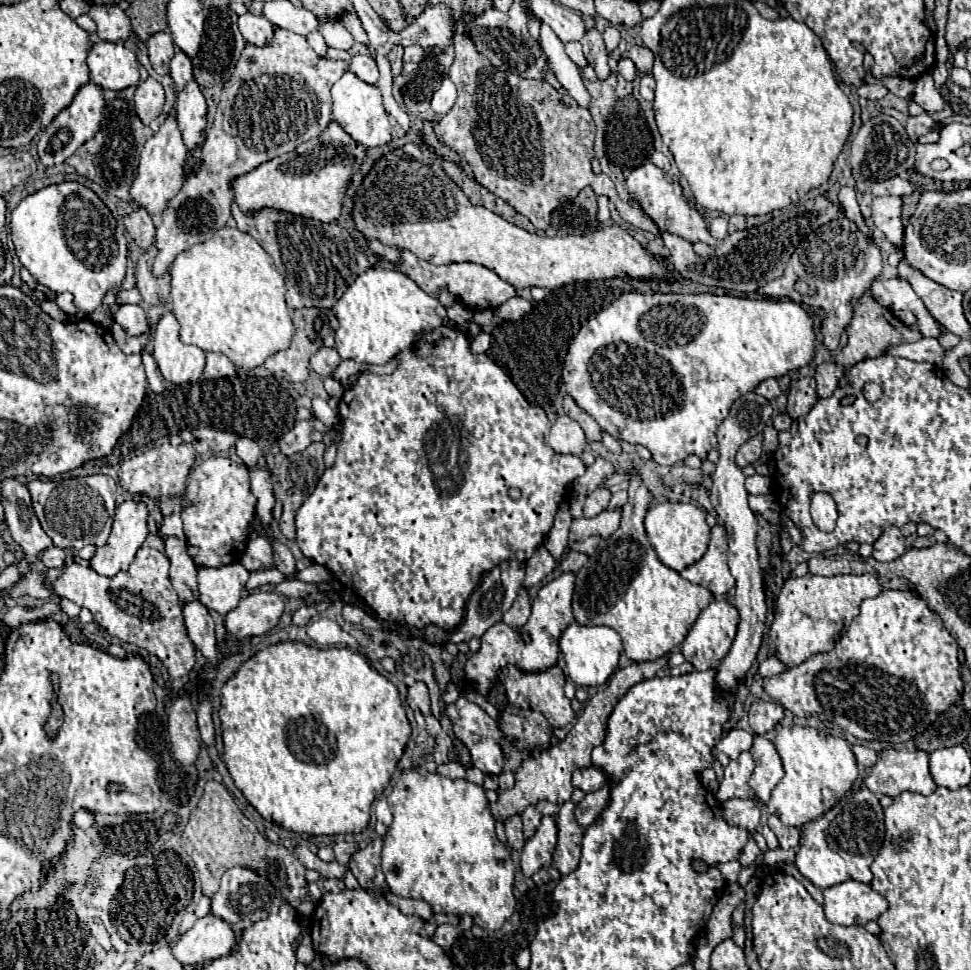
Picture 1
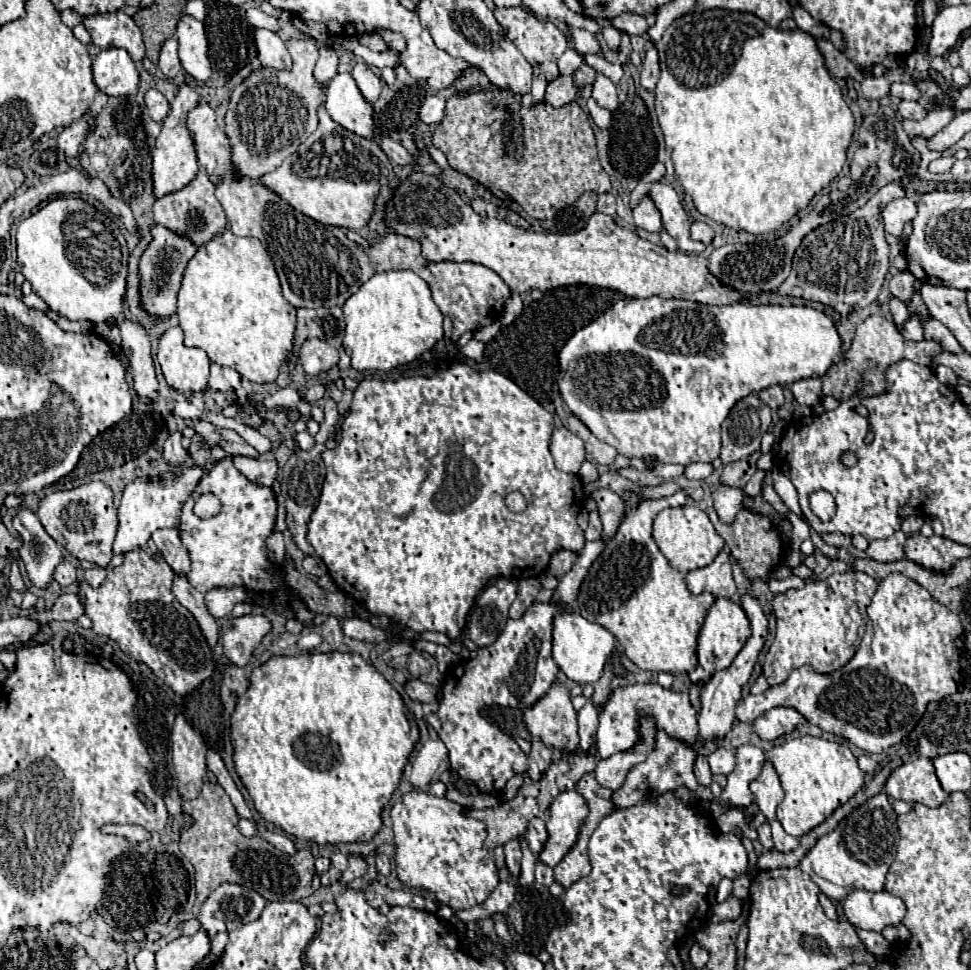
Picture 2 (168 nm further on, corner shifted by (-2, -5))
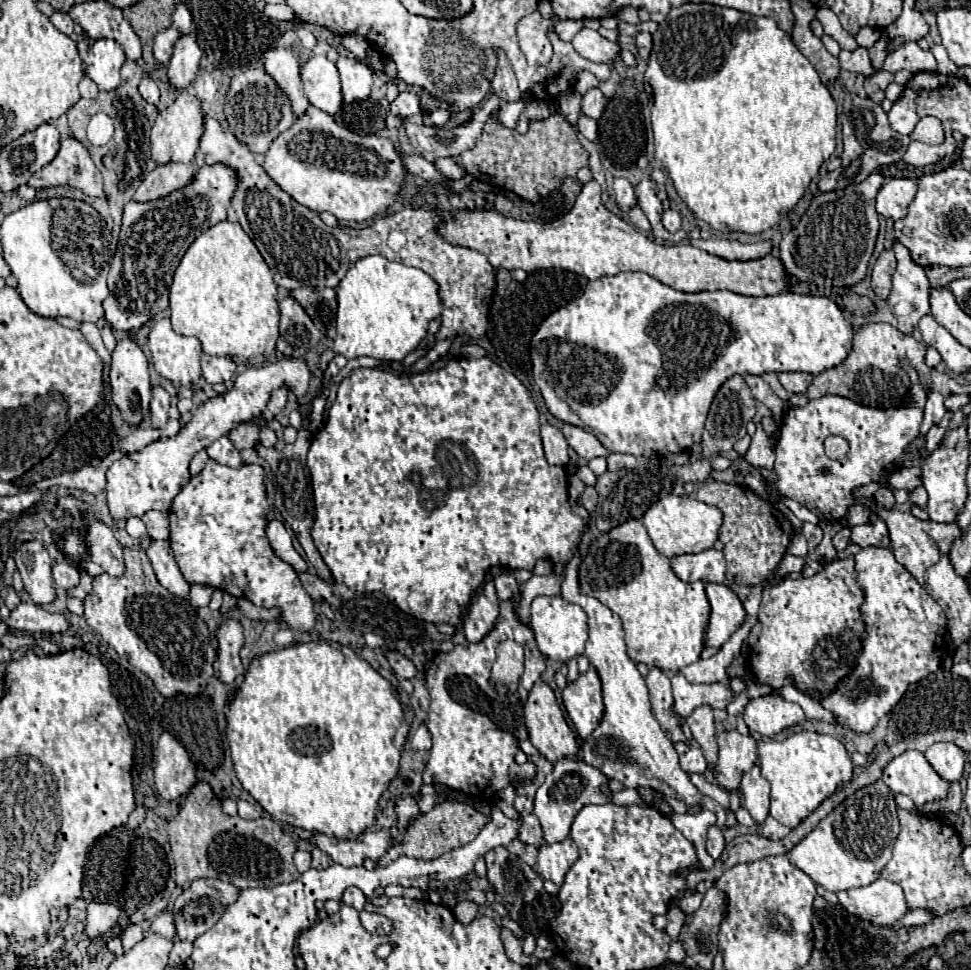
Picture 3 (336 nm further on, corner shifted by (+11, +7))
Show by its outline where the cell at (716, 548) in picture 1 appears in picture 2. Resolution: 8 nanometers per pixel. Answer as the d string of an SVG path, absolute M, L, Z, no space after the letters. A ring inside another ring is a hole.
M722 551L710 565L690 571L686 575L686 585L694 595L708 591L714 597L736 599L736 583L732 579L730 555Z

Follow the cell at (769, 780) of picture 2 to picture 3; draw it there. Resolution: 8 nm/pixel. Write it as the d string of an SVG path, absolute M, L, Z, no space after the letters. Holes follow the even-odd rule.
M753 765L751 771L743 773L741 793L743 793L743 807L761 825L765 815L769 813L769 781L759 773L759 765Z

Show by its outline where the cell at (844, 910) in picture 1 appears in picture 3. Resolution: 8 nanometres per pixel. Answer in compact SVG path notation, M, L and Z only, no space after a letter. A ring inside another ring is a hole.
M881 877L867 887L839 891L837 897L851 915L873 925L893 925L909 911L901 887Z

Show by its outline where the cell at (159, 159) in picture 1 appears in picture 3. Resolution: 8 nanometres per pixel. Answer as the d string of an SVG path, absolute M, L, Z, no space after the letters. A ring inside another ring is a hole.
M181 91L177 99L163 111L159 111L151 135L149 135L149 149L151 149L151 159L157 165L169 165L169 163L191 163L195 159L197 147L199 147L199 137L201 137L201 127L203 127L203 109L201 101L195 99L191 93Z

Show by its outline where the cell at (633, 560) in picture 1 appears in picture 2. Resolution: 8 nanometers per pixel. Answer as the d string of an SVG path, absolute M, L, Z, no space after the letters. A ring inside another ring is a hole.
M679 491L670 497L658 499L658 501L648 499L648 501L638 503L638 507L620 523L616 535L606 543L606 549L600 553L600 557L590 567L586 579L580 587L580 595L578 595L580 613L588 621L606 627L618 639L618 643L624 647L624 655L630 661L634 661L640 669L646 669L646 671L656 671L656 673L664 671L664 673L672 673L672 675L694 671L694 667L698 665L698 657L696 657L698 633L706 619L708 609L714 603L714 595L710 595L710 593L692 595L686 589L684 573L676 571L668 563L668 559L660 553L660 549L652 537L654 517L666 507L684 506L688 501L689 496L683 491Z

